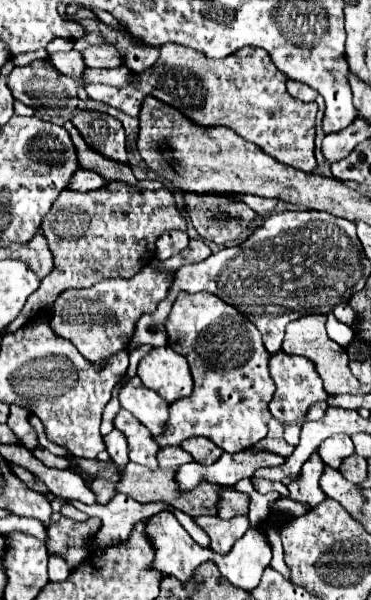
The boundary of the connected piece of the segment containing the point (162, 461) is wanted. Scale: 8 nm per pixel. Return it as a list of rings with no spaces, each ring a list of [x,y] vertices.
[[[168,446],[158,452],[158,464],[162,468],[178,468],[178,466],[193,461],[193,457],[180,446]]]

